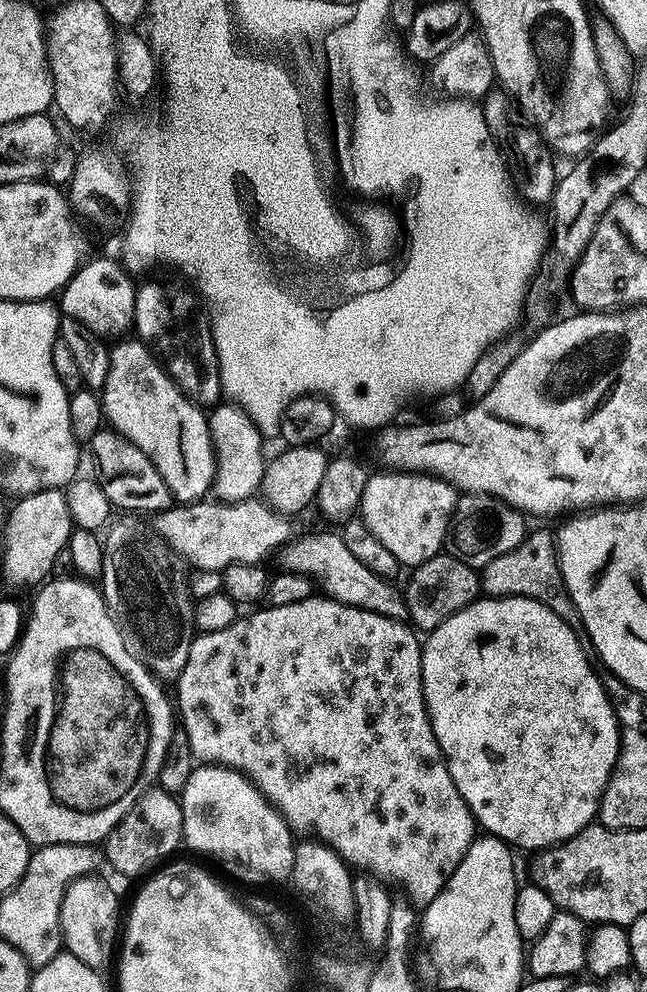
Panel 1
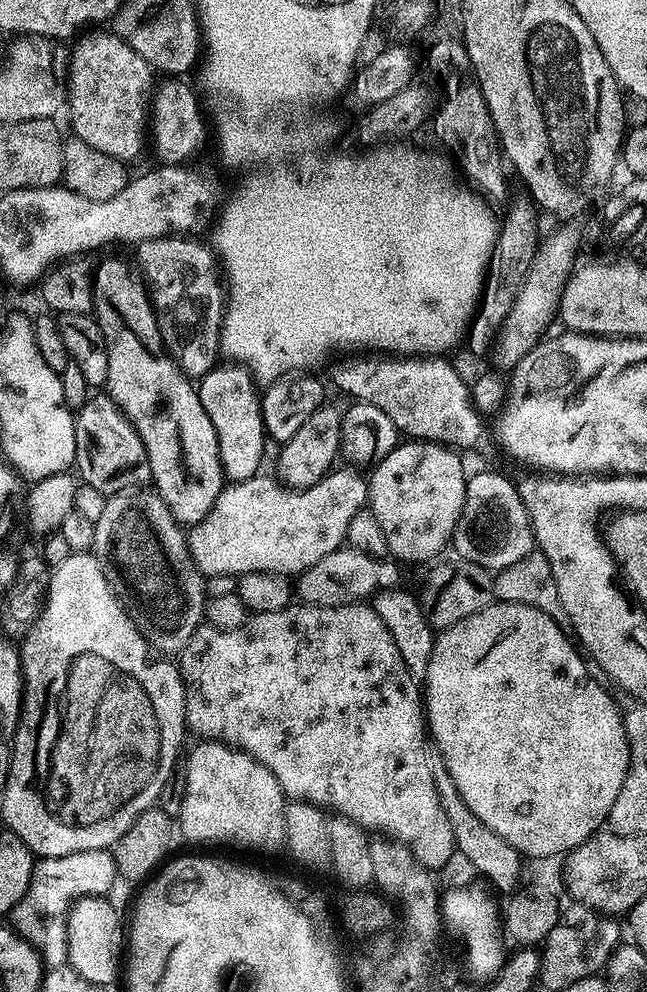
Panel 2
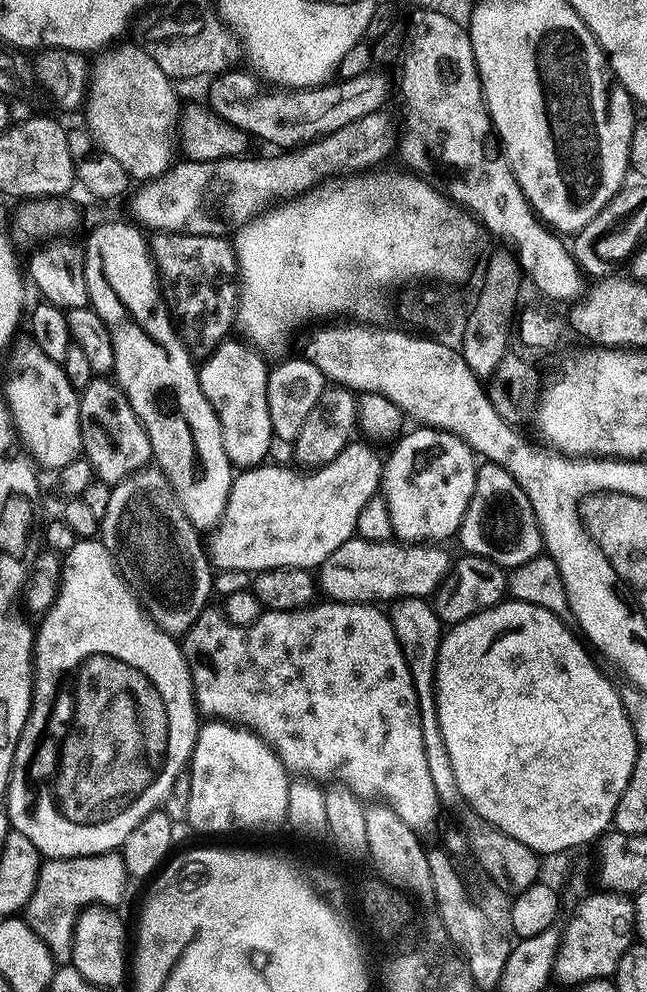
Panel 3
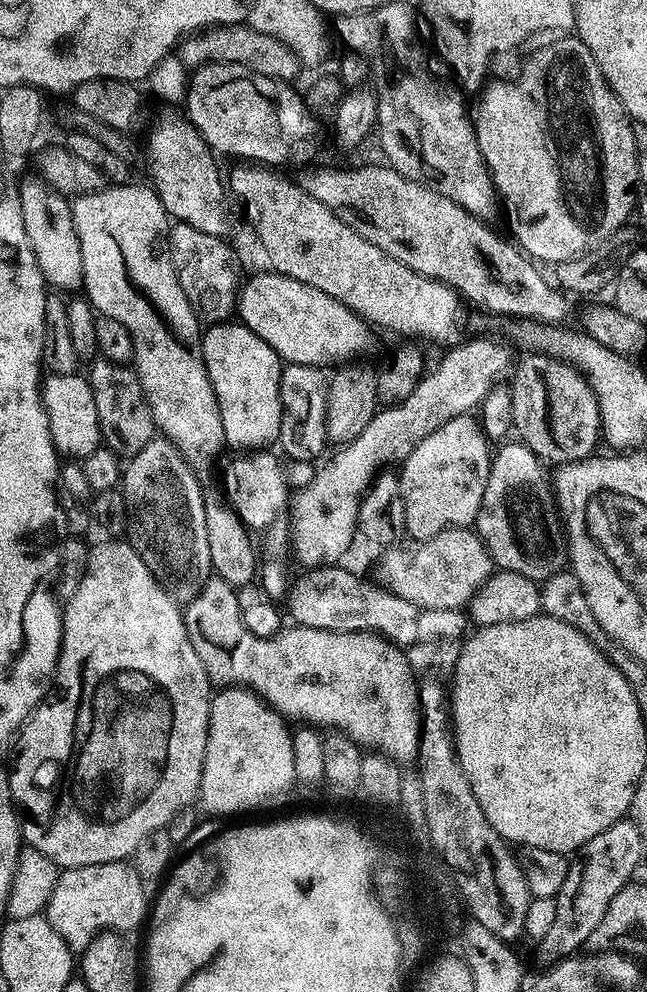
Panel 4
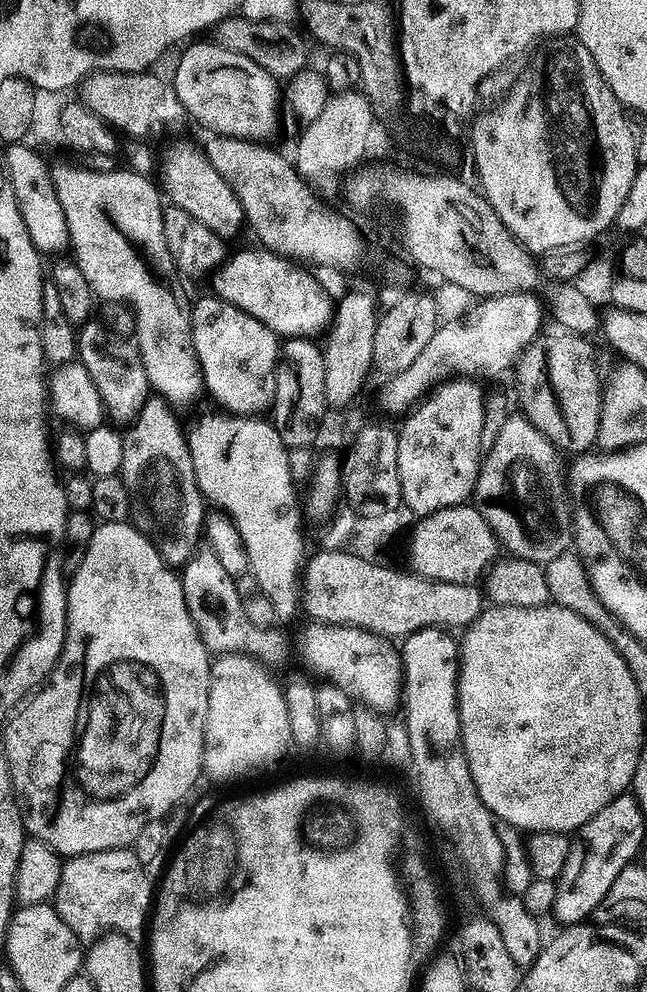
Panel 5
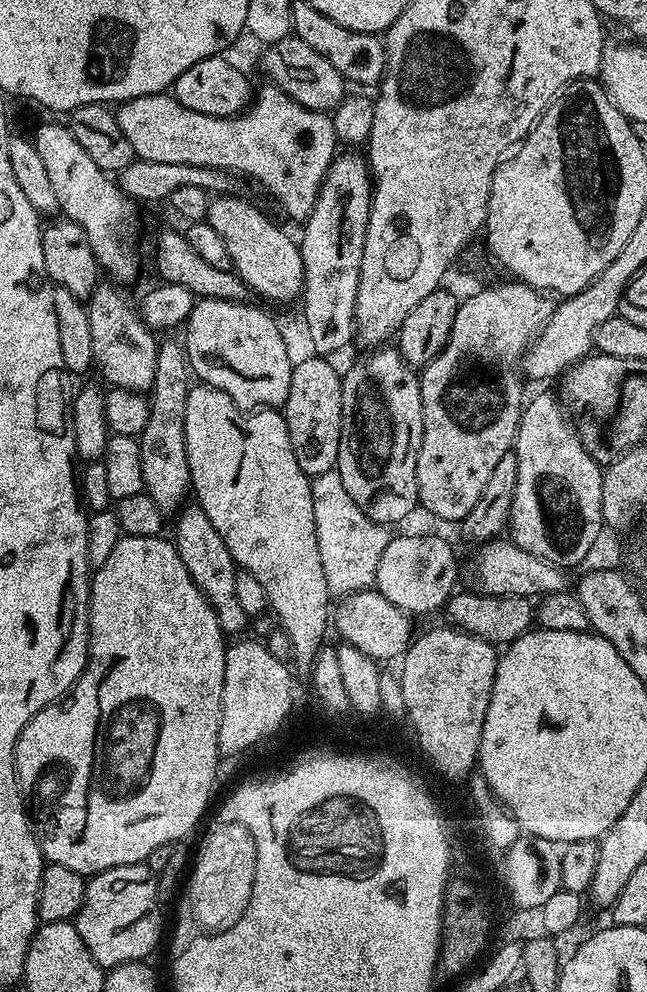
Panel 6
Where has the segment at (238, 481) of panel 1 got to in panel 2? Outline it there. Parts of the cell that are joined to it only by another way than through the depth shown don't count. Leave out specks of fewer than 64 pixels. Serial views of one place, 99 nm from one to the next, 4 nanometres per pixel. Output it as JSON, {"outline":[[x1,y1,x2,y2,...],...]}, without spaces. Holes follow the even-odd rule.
{"outline":[[232,364,228,367,217,366,207,375,199,377,198,391,202,410,216,431,220,465,224,468,229,481,249,480,261,471,260,463,264,460,264,409,261,393,256,393,255,381,245,369]]}

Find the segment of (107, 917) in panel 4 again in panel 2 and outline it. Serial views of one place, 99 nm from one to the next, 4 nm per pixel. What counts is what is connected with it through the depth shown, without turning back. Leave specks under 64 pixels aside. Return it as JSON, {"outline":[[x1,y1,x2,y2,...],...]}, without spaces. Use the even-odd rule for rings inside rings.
{"outline":[[107,848,37,859,30,886,26,886,26,894,22,894,22,900,10,913,10,927,34,946,45,969,63,968,68,964,69,910,81,896,108,894,115,880,118,880,116,857]]}

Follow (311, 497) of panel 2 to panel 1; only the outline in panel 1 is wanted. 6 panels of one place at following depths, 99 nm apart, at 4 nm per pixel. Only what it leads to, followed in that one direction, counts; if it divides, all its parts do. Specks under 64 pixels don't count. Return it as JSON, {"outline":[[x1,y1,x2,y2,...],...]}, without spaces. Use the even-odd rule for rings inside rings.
{"outline":[[205,498,155,513,154,527,181,560,191,567,193,564,193,569,220,572,231,564,260,564,271,552,287,545,294,536,288,520,260,498,231,502]]}

